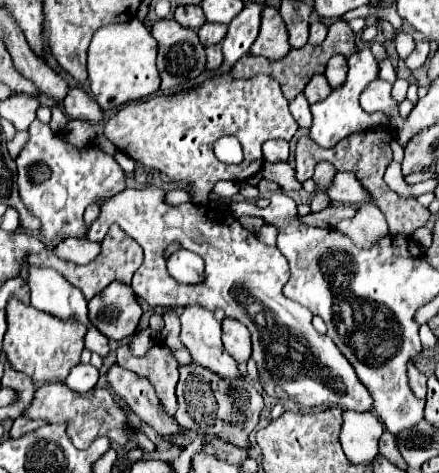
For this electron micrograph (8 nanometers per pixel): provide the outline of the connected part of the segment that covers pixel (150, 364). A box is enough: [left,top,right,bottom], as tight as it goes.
[115,343,179,417]

